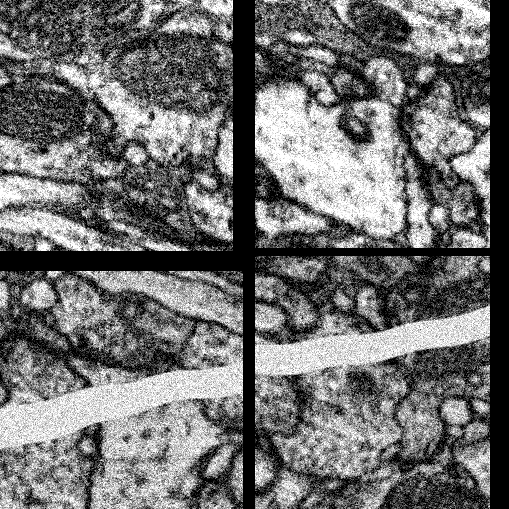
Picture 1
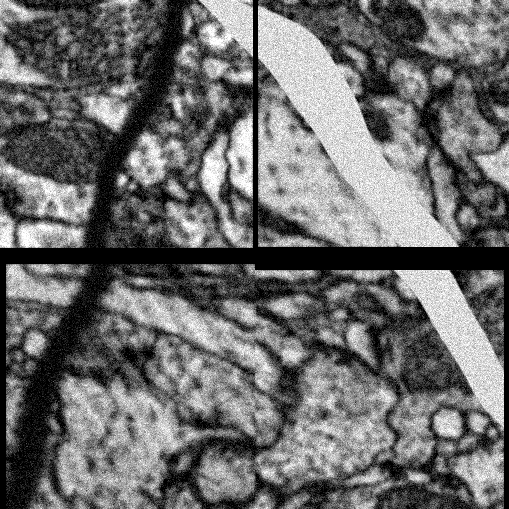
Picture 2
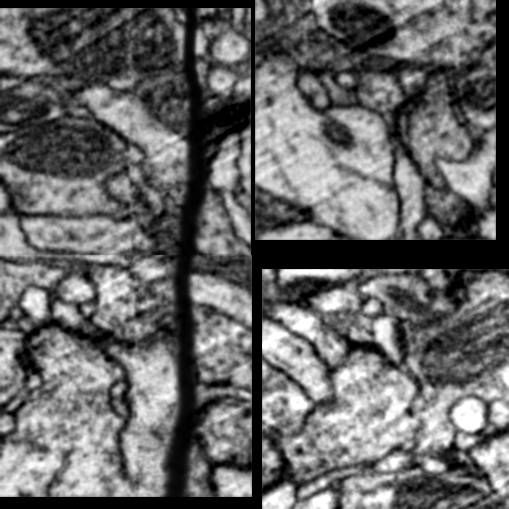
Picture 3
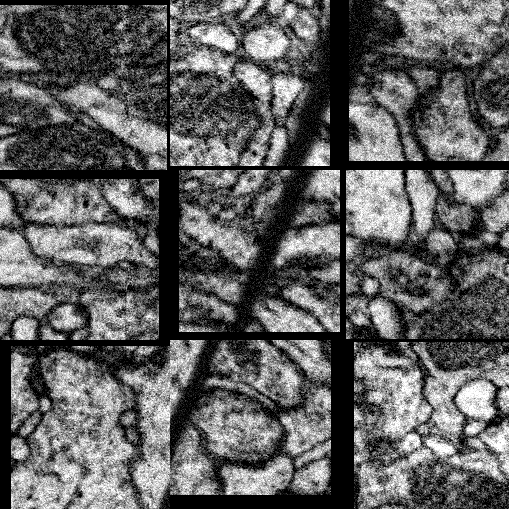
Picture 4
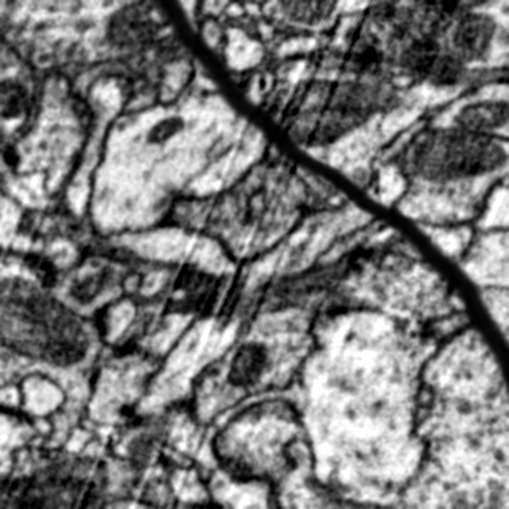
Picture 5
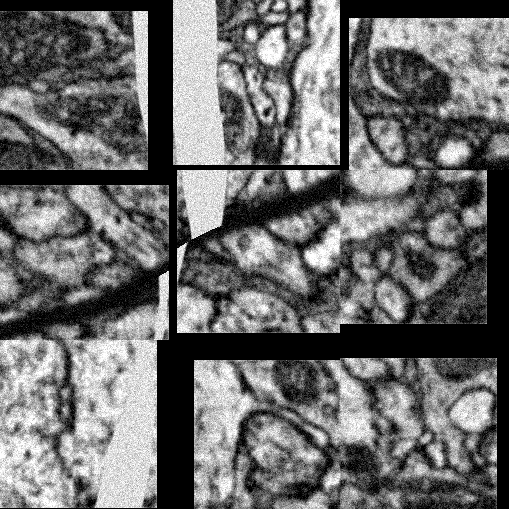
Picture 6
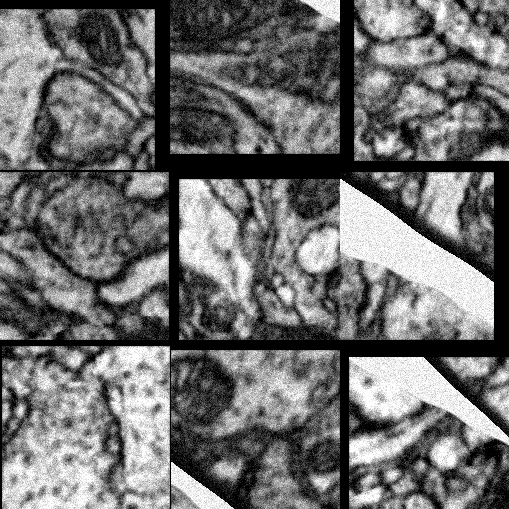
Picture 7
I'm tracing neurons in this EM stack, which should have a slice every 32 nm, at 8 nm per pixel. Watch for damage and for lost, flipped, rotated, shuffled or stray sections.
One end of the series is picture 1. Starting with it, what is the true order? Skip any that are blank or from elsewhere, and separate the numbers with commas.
1, 2, 3, 4, 5, 6, 7

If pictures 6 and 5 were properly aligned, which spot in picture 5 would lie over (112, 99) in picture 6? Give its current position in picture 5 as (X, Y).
(336, 88)

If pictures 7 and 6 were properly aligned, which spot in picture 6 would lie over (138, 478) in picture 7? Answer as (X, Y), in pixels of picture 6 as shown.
(87, 449)

